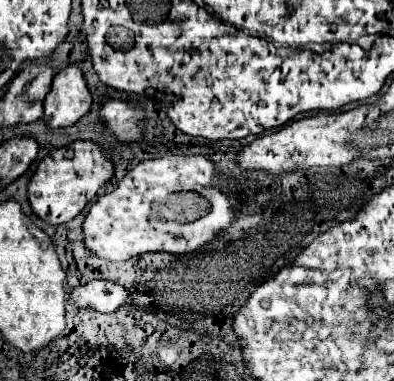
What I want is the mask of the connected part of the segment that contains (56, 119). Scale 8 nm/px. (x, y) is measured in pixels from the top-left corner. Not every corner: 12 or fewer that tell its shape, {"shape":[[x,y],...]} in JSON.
{"shape":[[81,68],[55,74],[41,120],[73,126],[91,108]]}

